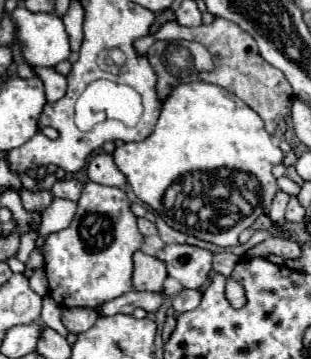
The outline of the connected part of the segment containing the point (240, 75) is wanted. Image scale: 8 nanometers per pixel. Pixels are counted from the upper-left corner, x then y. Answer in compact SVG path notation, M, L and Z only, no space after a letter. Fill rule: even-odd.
M215 18L213 24L197 26L197 28L187 28L187 26L181 26L179 22L167 22L159 28L157 34L153 34L153 36L149 34L145 38L139 38L135 42L135 48L139 50L139 54L147 54L149 46L155 40L195 40L195 42L201 42L211 52L213 62L215 62L215 70L201 72L201 80L207 84L217 84L217 86L229 90L231 94L239 96L251 110L255 110L261 116L267 132L273 134L279 120L283 120L285 116L291 114L293 88L289 86L287 78L281 74L281 70L273 68L269 62L265 62L261 58L257 42L253 40L253 36L249 32L245 32L241 26L237 26L235 22L231 22L227 18Z

